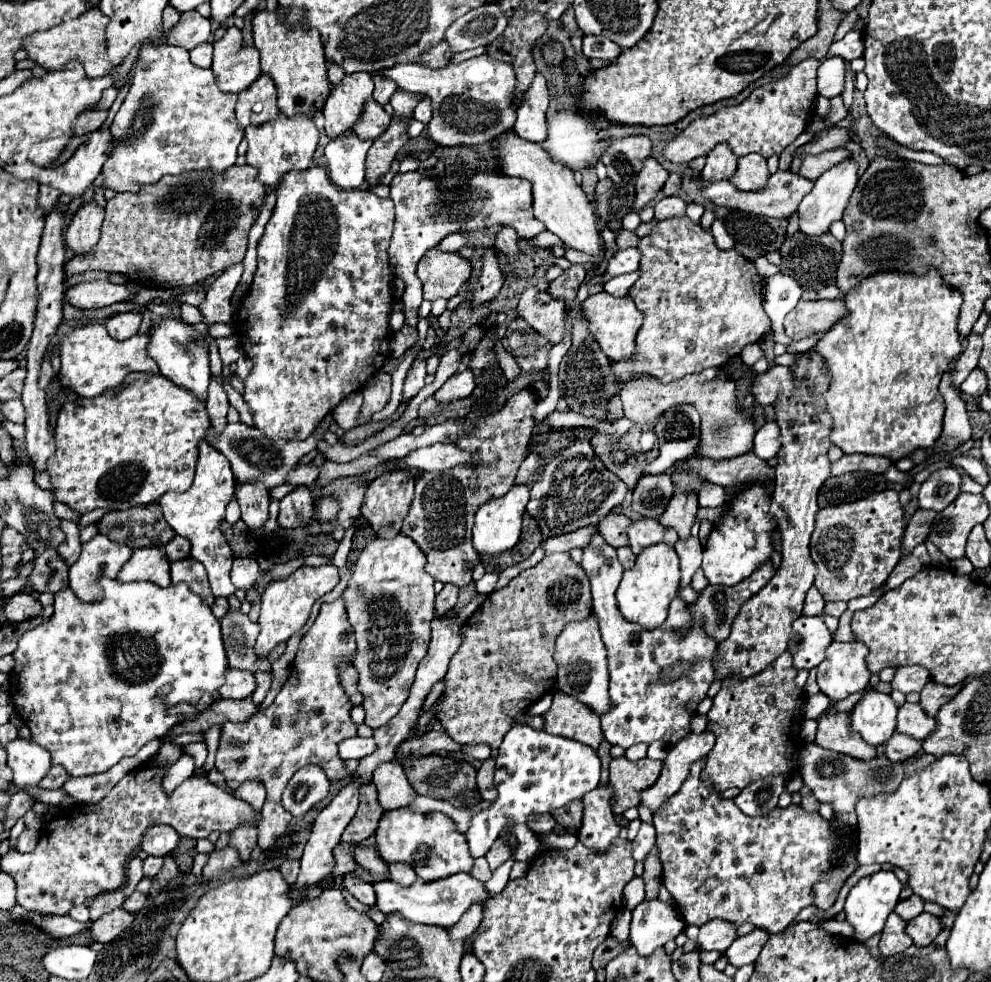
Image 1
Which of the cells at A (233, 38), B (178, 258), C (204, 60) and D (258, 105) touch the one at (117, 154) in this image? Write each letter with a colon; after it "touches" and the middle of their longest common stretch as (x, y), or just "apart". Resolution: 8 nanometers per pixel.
A: touches (218, 85)
B: touches (176, 175)
C: touches (195, 64)
D: touches (235, 116)

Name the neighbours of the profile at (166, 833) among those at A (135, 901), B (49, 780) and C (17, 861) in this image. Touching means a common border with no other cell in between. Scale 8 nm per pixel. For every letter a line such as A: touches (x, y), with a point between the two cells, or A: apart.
A: apart
B: apart
C: touches (155, 824)

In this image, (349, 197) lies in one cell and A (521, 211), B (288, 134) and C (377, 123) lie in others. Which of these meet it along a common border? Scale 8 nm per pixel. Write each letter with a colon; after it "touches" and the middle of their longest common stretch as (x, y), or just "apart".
A: touches (390, 238)
B: touches (289, 172)
C: apart

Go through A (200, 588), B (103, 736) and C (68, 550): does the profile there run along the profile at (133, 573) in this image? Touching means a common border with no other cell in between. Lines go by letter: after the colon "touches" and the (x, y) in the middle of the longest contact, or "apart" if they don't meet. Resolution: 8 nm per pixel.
A: touches (169, 573)
B: touches (143, 580)
C: apart

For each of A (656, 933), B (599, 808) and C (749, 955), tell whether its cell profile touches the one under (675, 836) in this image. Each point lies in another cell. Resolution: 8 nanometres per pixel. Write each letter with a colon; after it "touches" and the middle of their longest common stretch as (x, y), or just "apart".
A: touches (680, 914)
B: apart
C: touches (763, 930)

